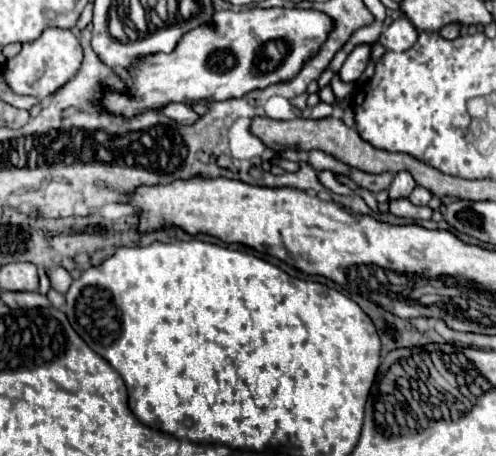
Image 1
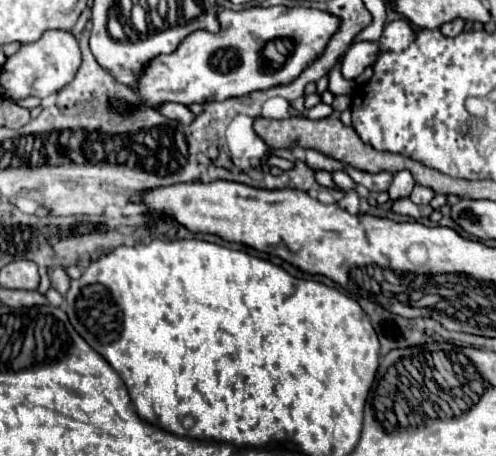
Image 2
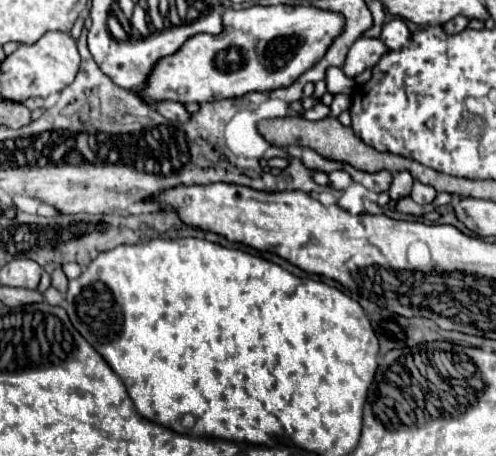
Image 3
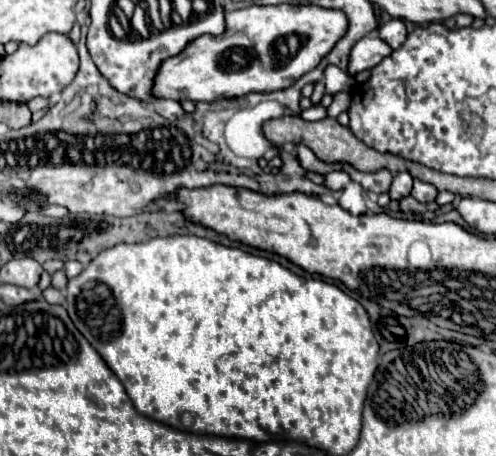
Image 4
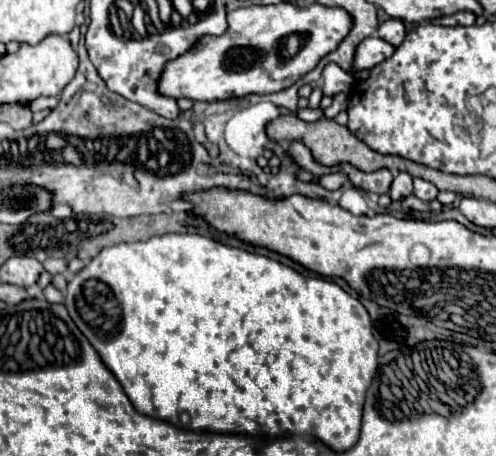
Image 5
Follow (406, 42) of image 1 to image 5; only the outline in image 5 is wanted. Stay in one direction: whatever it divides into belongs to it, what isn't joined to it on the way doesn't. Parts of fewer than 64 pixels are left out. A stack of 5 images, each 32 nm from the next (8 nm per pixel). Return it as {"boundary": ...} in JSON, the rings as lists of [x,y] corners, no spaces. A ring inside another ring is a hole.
{"boundary":[[[390,18],[386,20],[384,24],[378,26],[378,36],[382,40],[386,40],[388,44],[392,44],[394,48],[398,48],[404,38],[406,38],[406,28],[404,28],[404,22],[402,20],[396,20],[396,18]]]}

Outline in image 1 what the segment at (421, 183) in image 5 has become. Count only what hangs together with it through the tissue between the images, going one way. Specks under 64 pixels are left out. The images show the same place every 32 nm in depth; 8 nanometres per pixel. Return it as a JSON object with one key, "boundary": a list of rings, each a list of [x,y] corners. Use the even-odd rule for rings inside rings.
{"boundary":[[[416,186],[416,188],[412,190],[412,194],[408,196],[408,200],[410,200],[412,204],[416,204],[416,206],[426,206],[430,198],[432,198],[432,194],[430,194],[426,188],[422,188],[422,186]]]}

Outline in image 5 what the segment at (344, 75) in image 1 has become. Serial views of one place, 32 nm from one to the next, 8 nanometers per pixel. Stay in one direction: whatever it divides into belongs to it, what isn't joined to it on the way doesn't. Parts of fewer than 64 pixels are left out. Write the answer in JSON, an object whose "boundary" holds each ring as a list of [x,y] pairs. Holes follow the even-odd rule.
{"boundary":[[[368,36],[364,38],[354,52],[354,70],[364,70],[364,68],[374,68],[376,64],[380,64],[382,60],[386,60],[388,56],[392,56],[396,48],[392,48],[388,42],[376,38],[376,36]]]}

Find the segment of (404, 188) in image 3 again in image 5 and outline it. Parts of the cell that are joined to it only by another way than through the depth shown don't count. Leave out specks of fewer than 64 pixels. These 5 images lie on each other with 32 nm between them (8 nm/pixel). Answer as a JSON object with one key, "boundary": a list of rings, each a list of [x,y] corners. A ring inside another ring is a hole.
{"boundary":[[[400,172],[400,174],[394,178],[388,194],[390,194],[392,200],[402,200],[402,198],[410,196],[410,194],[412,194],[412,176],[410,176],[408,172]]]}

